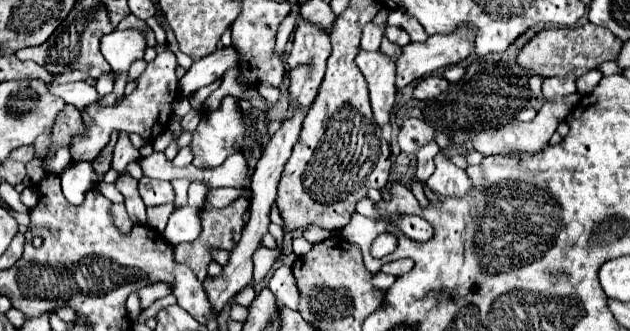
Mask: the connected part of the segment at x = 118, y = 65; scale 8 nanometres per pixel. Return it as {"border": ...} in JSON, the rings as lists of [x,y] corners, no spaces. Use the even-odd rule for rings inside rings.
{"border":[[[112,31],[108,35],[102,37],[100,41],[100,51],[104,55],[104,59],[112,65],[112,71],[118,73],[118,81],[114,83],[114,91],[102,101],[102,105],[116,105],[122,95],[124,95],[124,87],[126,87],[126,75],[128,75],[128,67],[134,59],[142,59],[146,49],[146,41],[144,41],[144,33],[140,31]]]}

